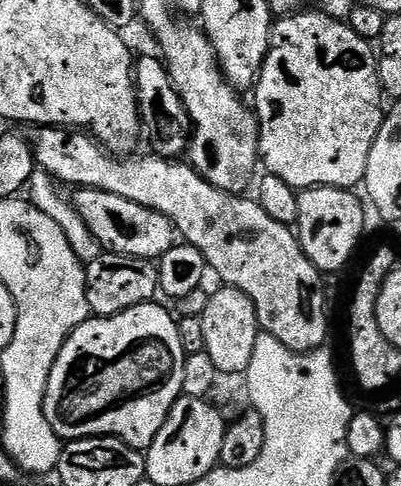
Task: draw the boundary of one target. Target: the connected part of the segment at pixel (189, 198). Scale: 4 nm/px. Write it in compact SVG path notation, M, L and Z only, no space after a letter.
M31 126L25 132L26 140L29 141L31 147L34 148L34 162L43 171L47 171L59 184L67 183L70 189L80 187L95 187L96 189L104 189L104 193L116 193L116 197L128 197L128 201L136 201L136 205L144 205L150 211L159 211L164 217L168 217L174 225L174 230L179 236L182 235L189 246L200 249L200 253L204 253L207 268L211 272L214 271L222 278L221 282L227 287L235 287L238 291L242 291L246 296L254 302L254 308L258 314L258 326L263 332L272 337L276 337L276 341L280 341L280 345L284 345L293 351L317 351L323 346L322 343L326 339L326 300L328 294L322 285L322 276L317 267L312 265L312 261L304 253L304 249L298 244L298 236L287 224L280 221L272 221L272 217L268 217L268 213L264 213L264 209L253 198L245 199L247 196L242 193L225 191L216 185L209 183L204 176L190 166L189 162L179 161L178 159L163 159L161 155L153 153L135 153L125 157L111 155L93 135L82 129L67 129L64 127L39 127Z

